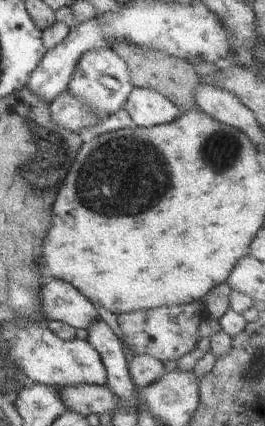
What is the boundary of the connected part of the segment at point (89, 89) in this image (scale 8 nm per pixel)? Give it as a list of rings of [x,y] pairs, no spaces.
[[[95,48],[95,50],[89,50],[85,52],[69,81],[68,90],[79,100],[87,102],[93,110],[93,114],[101,120],[104,120],[119,112],[121,108],[125,106],[126,100],[131,90],[133,90],[133,84],[131,84],[131,75],[127,63],[111,48]]]

